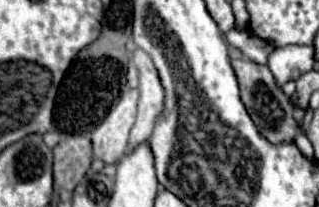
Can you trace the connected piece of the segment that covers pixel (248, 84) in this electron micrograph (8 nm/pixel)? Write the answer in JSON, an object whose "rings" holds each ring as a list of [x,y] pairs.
{"rings":[[[234,59],[232,61],[232,67],[234,67],[234,73],[238,77],[238,83],[240,83],[240,97],[242,97],[242,103],[248,111],[248,115],[252,117],[254,125],[258,127],[260,135],[278,145],[278,143],[294,143],[296,135],[298,135],[298,123],[294,119],[294,109],[288,101],[288,97],[282,93],[282,89],[274,83],[274,77],[270,73],[270,69],[266,65],[258,65],[250,59]]]}

